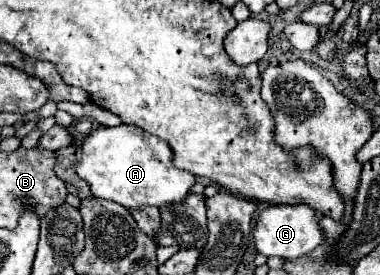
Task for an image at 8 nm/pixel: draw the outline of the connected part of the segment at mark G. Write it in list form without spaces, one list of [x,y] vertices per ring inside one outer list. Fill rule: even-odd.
[[[304,203],[296,205],[270,205],[264,209],[256,221],[254,227],[254,245],[258,253],[270,257],[282,257],[282,259],[296,259],[308,255],[314,247],[318,247],[324,239],[324,233],[318,225],[318,211]]]

